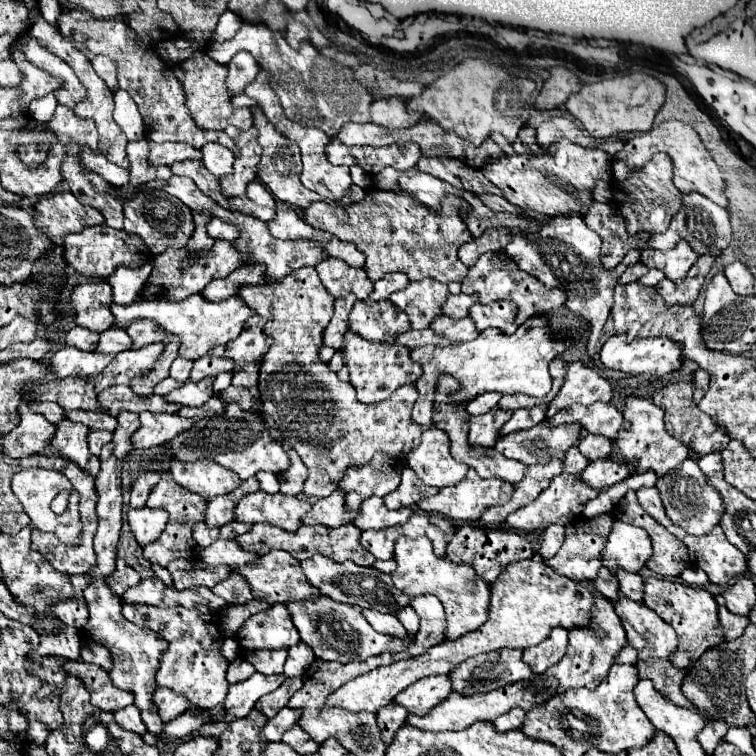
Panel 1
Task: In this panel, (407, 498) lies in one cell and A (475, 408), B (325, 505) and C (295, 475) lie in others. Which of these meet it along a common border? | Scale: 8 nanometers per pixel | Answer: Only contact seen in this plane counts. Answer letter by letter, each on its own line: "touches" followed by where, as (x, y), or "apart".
A: apart
B: apart
C: apart

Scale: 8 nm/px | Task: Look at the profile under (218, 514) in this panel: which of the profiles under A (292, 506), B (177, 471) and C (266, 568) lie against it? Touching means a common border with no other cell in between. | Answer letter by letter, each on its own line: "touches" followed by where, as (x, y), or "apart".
A: touches (240, 499)
B: touches (226, 493)
C: apart

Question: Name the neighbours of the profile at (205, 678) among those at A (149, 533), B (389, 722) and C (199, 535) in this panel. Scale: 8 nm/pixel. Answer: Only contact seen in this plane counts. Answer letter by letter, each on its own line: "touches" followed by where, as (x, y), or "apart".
A: apart
B: apart
C: apart

